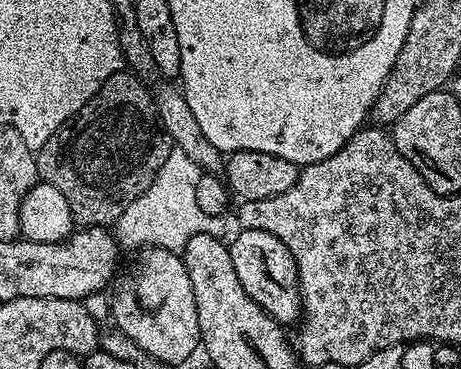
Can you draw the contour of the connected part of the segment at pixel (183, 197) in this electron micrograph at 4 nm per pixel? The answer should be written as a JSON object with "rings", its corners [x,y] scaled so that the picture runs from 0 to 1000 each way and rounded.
{"rings":[[[373,404],[358,425],[358,447],[332,480],[332,499],[278,558],[262,588],[245,607],[245,634],[260,672],[343,675],[349,680],[395,683],[410,642],[427,631],[475,637],[477,585],[443,577],[427,558],[427,491],[434,480],[432,450],[419,425]]]}

